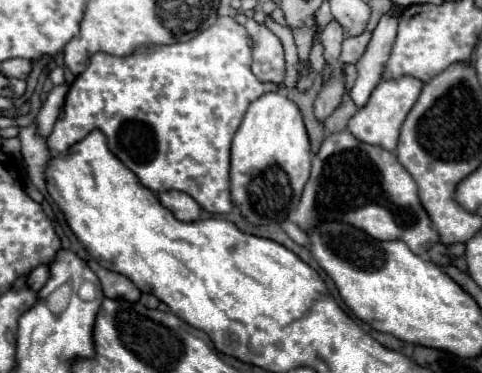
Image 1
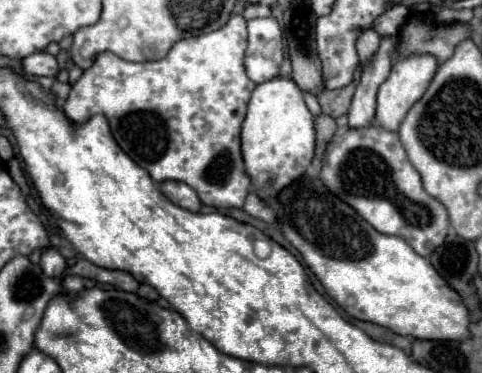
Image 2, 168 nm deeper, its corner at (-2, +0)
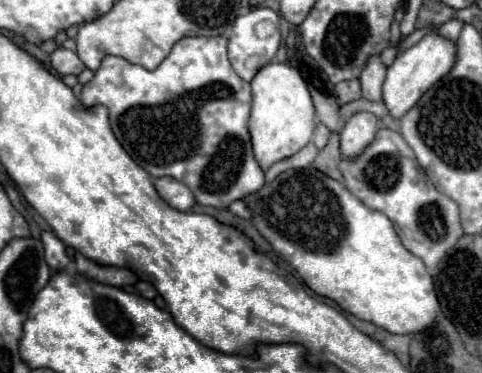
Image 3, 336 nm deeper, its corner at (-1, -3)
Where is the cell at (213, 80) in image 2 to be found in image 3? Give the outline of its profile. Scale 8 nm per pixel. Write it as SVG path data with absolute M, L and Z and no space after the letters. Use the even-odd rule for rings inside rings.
M226 36L182 38L156 70L130 64L120 56L104 56L94 78L84 84L80 94L80 102L86 108L102 104L110 110L112 132L138 166L154 178L170 176L180 180L192 190L198 204L214 208L228 208L234 200L246 198L264 186L264 172L252 156L248 134L250 84L236 76L226 48Z

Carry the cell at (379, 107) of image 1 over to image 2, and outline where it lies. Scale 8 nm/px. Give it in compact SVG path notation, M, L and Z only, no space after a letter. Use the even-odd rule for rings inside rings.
M415 53L415 55L409 55L405 59L399 59L393 67L391 67L391 73L389 77L381 83L379 87L379 95L377 95L377 115L375 115L375 125L379 127L385 127L389 131L397 131L405 113L413 107L415 101L419 101L425 93L425 89L429 87L435 71L437 71L439 63L437 63L437 57L435 55L429 55L429 53Z

